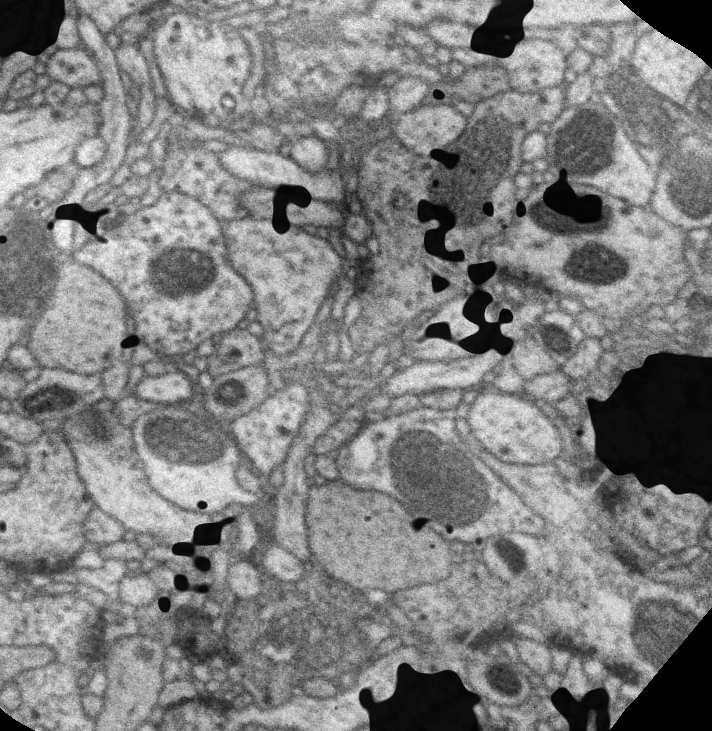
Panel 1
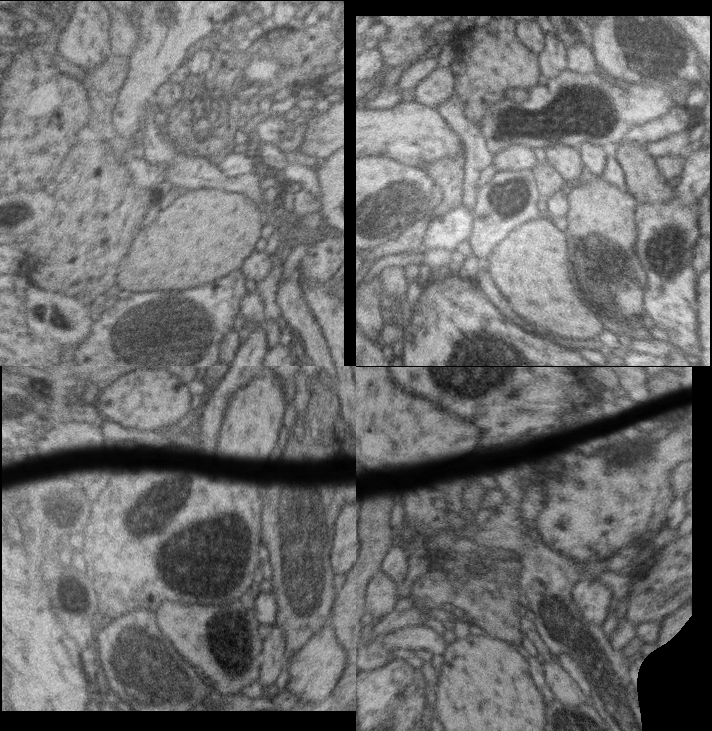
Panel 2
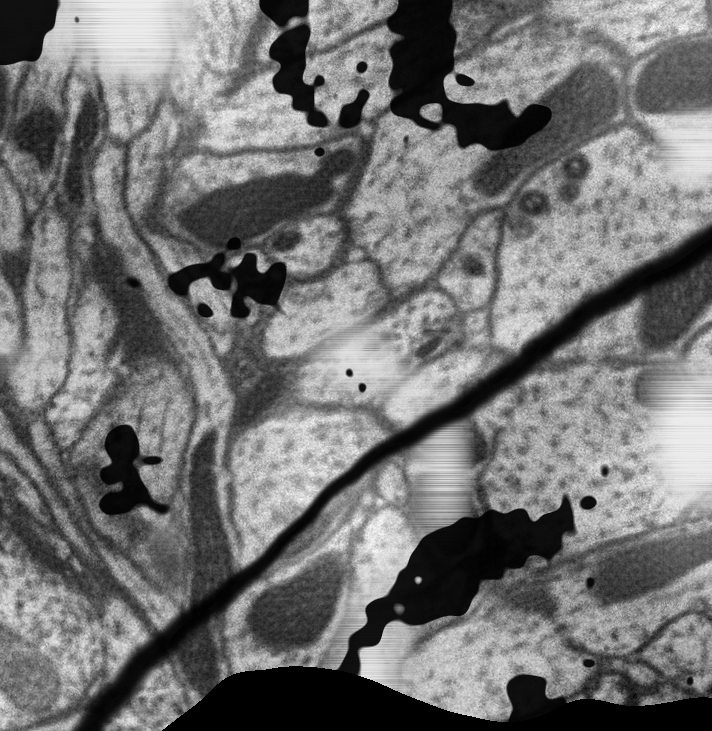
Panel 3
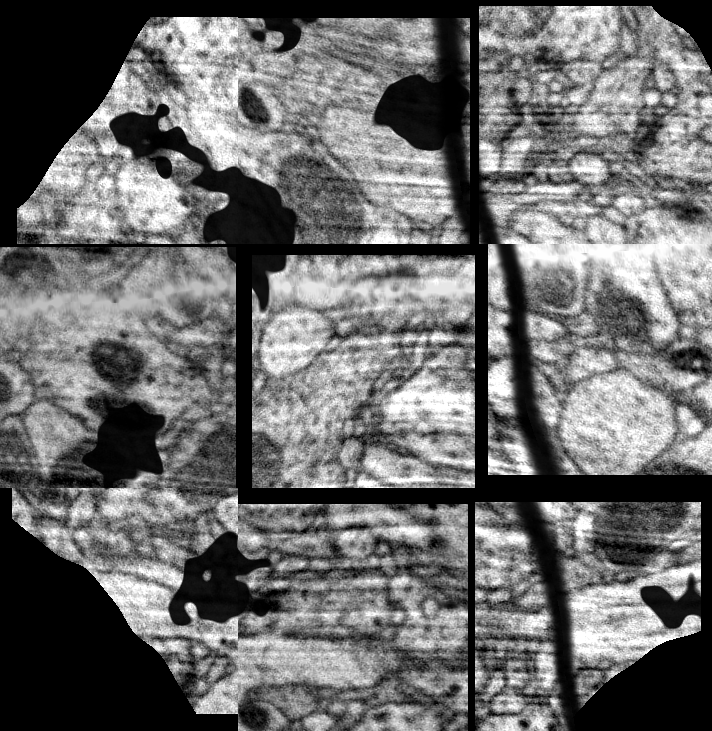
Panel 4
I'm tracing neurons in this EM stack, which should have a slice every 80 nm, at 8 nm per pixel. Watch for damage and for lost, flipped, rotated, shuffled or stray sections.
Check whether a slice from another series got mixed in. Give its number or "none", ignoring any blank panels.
3

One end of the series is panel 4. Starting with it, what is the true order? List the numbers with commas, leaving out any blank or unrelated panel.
4, 1, 2

